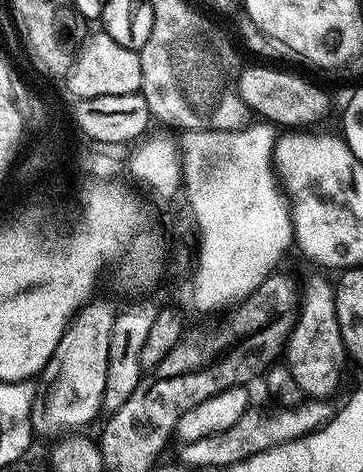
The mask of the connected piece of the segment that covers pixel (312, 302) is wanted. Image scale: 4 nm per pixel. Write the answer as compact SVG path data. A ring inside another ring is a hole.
M311 278L301 286L298 317L295 318L291 335L287 338L285 365L308 399L327 400L342 384L343 362L347 361L347 350L341 340L341 328L337 328L334 285L323 278Z

